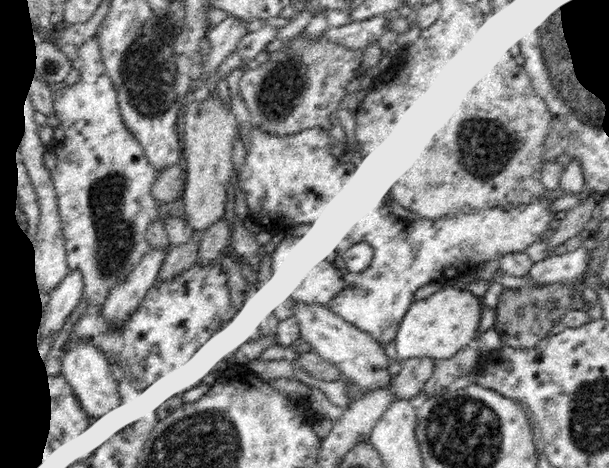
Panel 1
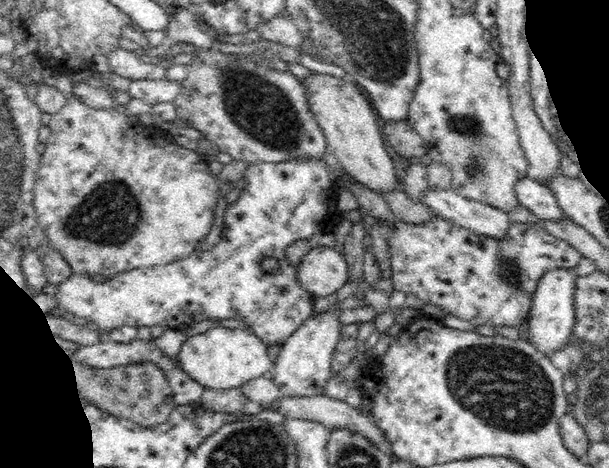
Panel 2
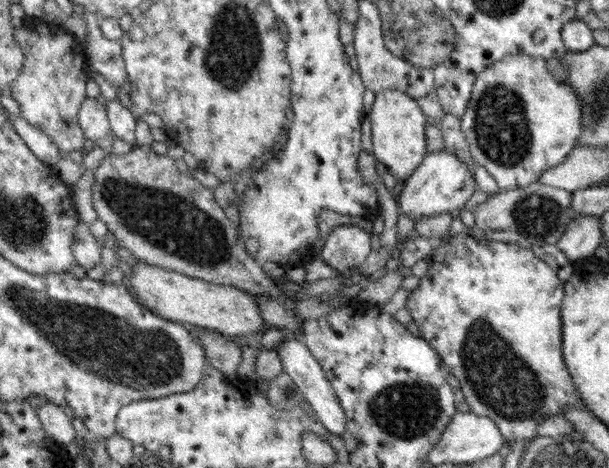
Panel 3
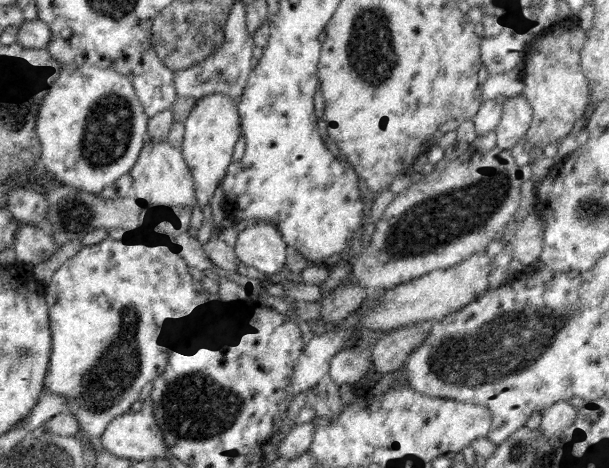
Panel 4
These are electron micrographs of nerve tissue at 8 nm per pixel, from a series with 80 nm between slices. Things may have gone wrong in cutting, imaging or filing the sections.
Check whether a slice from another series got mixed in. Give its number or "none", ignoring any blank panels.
none

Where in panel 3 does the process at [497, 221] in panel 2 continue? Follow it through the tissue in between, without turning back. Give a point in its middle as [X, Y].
[297, 364]

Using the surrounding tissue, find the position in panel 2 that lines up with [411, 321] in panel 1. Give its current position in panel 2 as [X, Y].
[245, 345]

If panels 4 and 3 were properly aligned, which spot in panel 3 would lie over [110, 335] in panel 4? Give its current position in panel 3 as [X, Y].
[498, 335]

